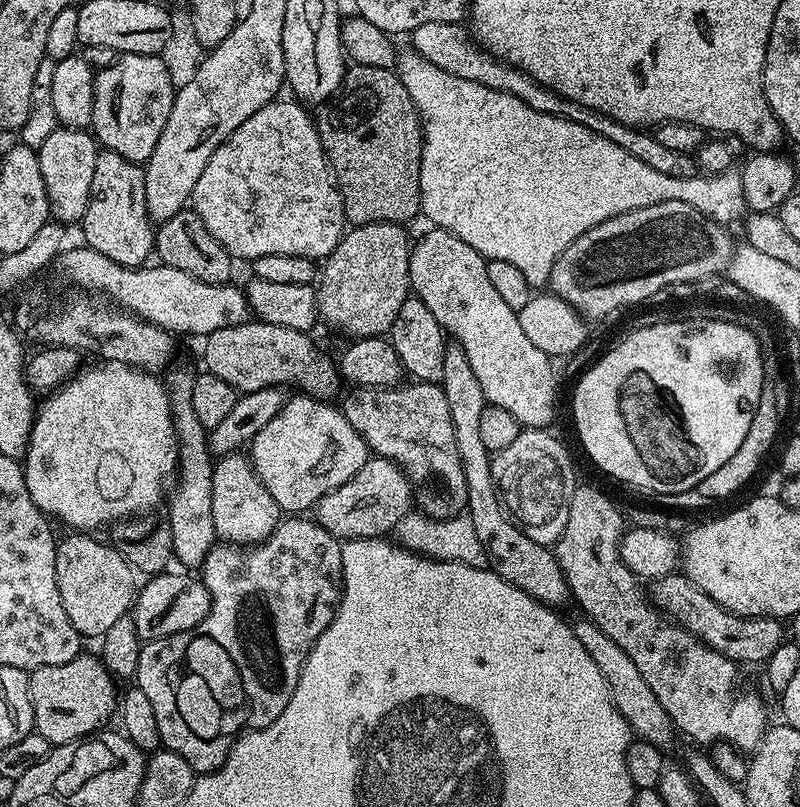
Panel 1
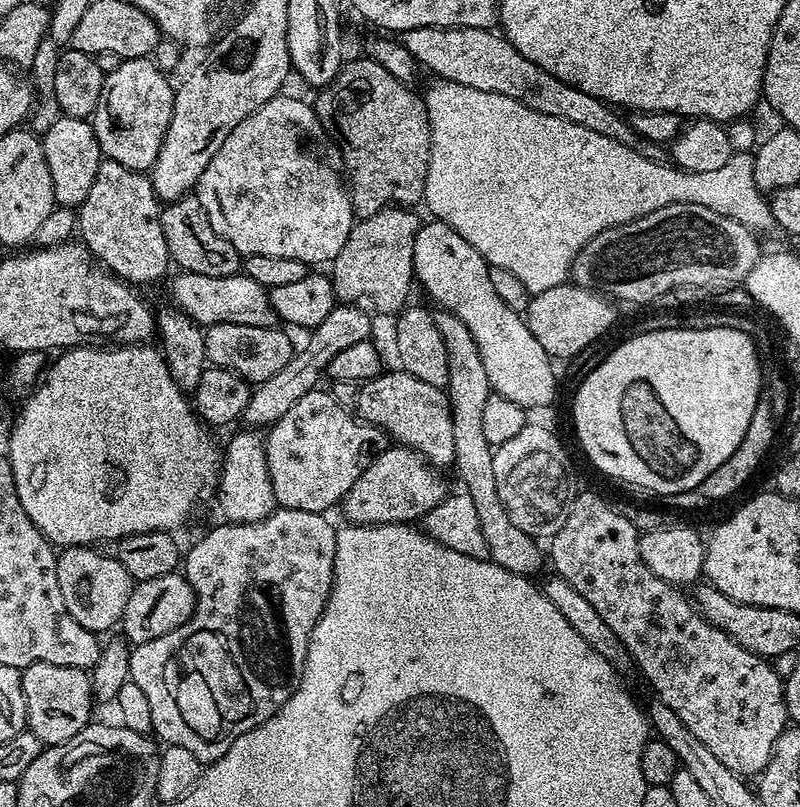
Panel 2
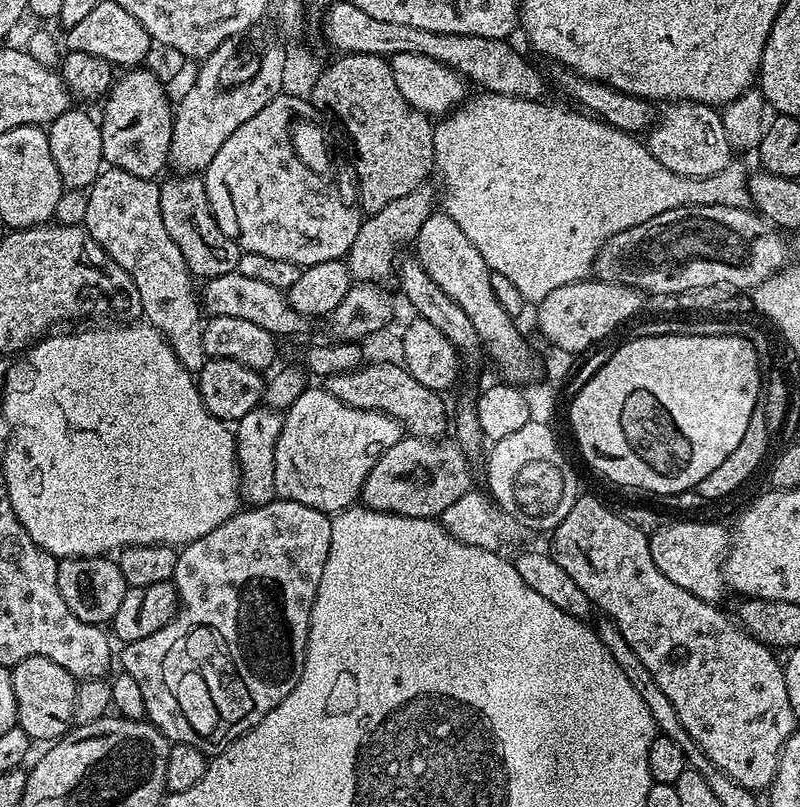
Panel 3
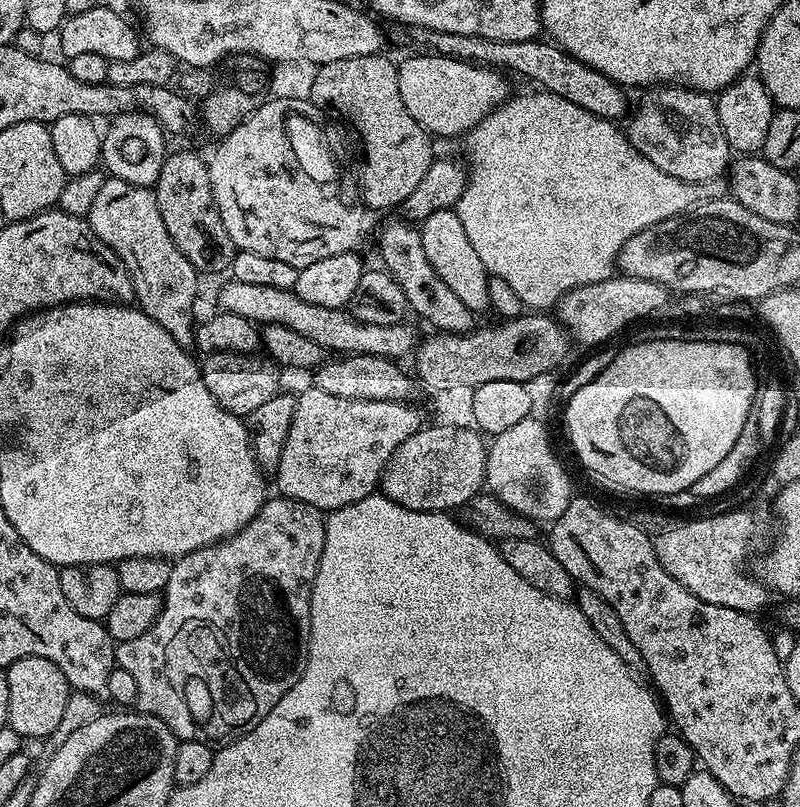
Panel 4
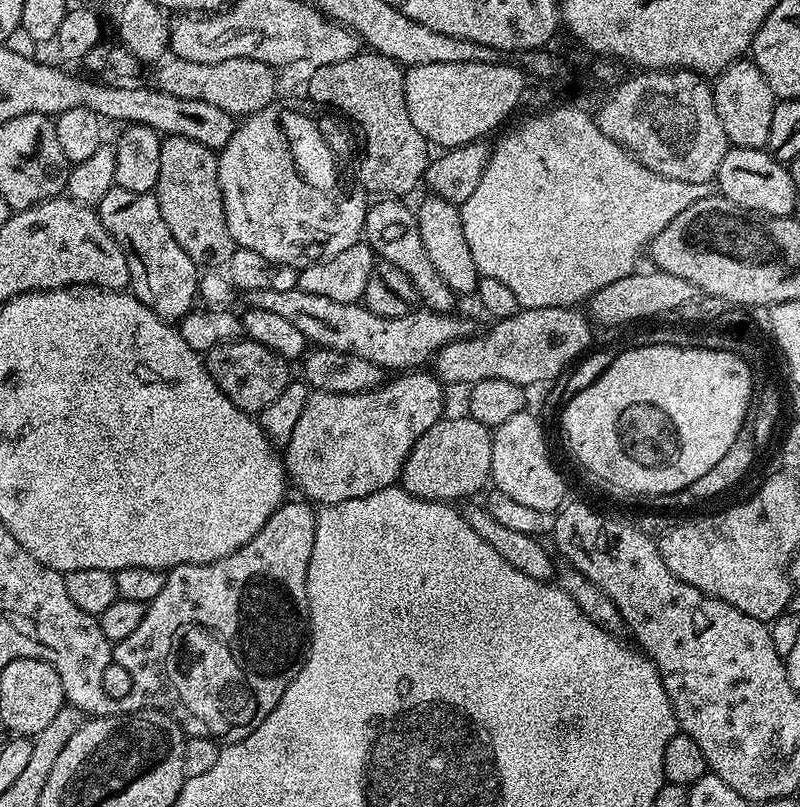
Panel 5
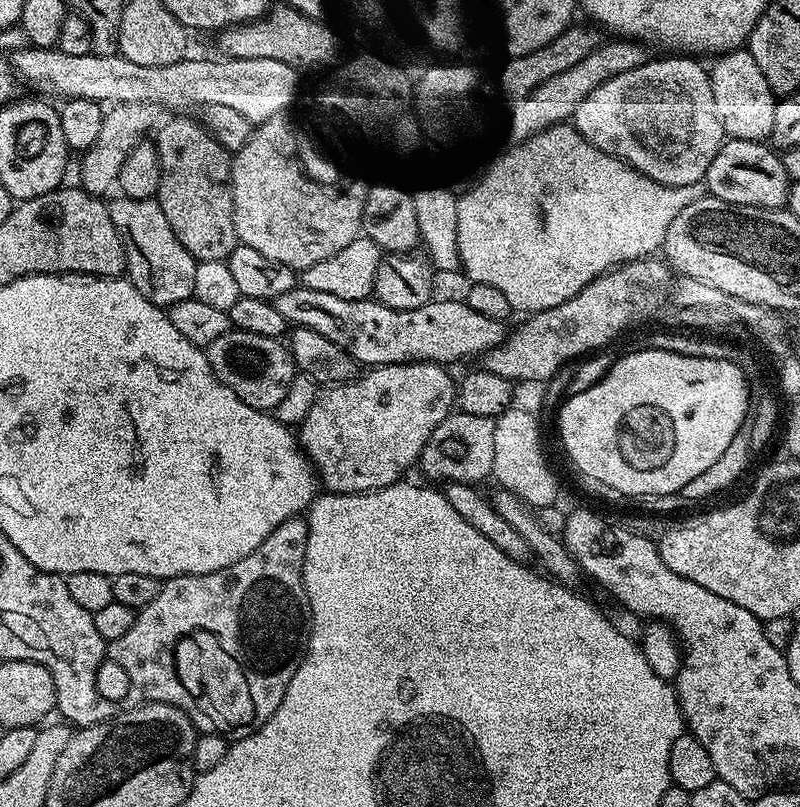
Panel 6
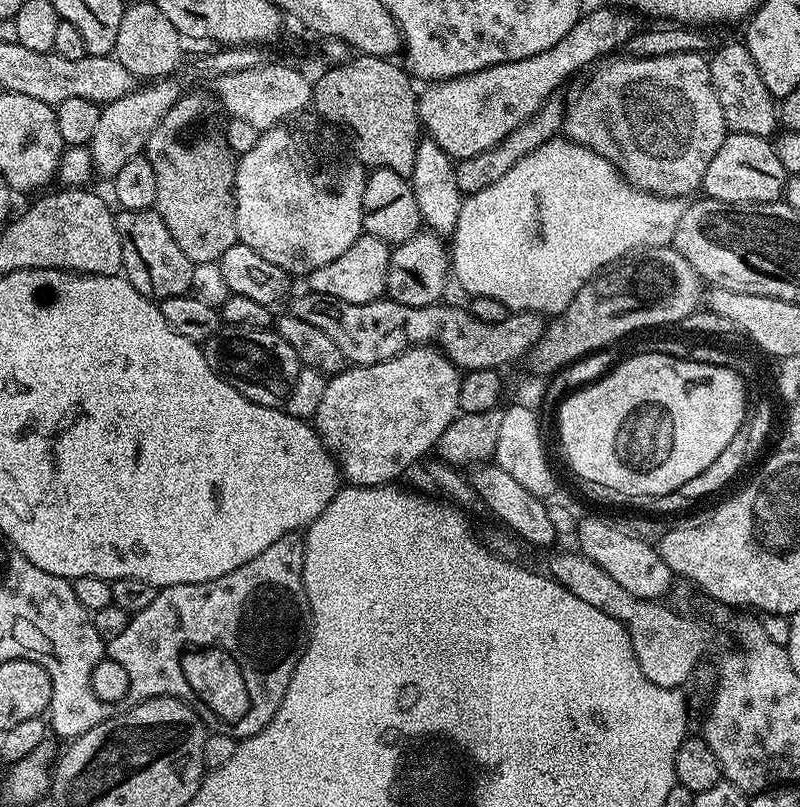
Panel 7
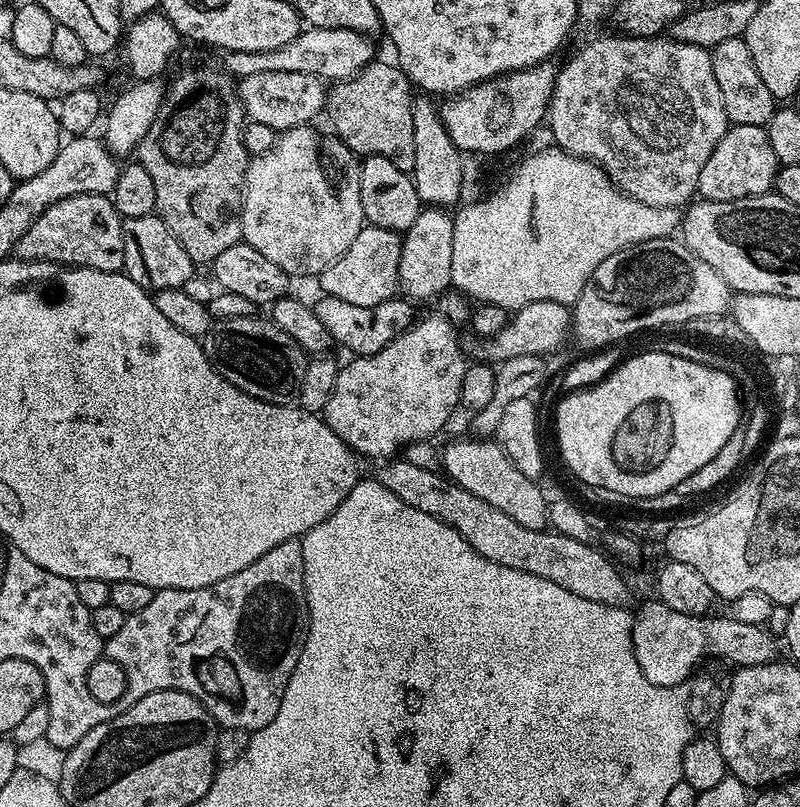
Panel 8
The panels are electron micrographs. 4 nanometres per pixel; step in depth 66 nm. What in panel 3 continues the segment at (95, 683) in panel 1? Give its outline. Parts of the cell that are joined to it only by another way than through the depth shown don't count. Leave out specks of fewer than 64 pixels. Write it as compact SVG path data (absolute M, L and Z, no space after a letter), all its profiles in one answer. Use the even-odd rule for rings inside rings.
M31 656L22 658L22 662L11 665L12 681L14 682L14 698L18 706L17 725L26 730L33 742L55 742L73 727L74 706L78 681L58 662L50 662L50 658Z

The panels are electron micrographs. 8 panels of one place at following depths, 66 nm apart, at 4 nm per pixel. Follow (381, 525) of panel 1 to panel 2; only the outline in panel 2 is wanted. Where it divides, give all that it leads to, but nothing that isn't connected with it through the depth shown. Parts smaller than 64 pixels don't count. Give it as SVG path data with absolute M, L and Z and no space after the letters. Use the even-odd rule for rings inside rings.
M388 446L373 455L358 482L344 495L342 509L349 524L412 524L444 501L444 480L423 456L403 446ZM392 447L392 448L391 448Z

